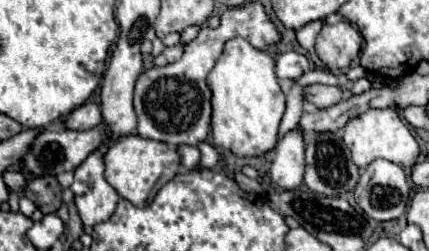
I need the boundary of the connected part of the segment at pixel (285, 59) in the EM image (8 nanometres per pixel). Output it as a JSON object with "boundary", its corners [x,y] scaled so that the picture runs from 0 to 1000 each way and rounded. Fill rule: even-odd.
{"boundary":[[[662,207],[648,223],[643,239],[643,303],[648,311],[695,311],[709,287],[723,279],[723,247],[713,223],[695,215],[695,207]]]}

